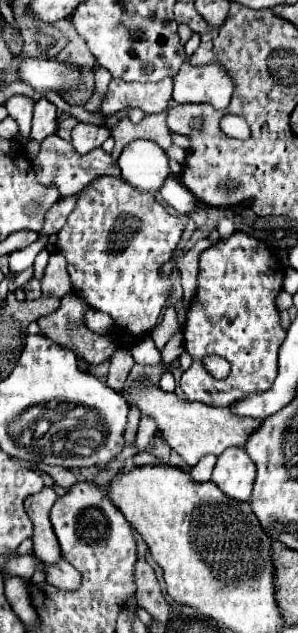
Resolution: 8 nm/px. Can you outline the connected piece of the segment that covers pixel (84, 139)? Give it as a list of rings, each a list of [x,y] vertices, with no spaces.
[[[79,122],[73,132],[71,132],[71,140],[73,146],[79,154],[87,154],[93,148],[99,148],[107,138],[109,138],[109,128],[107,126],[97,126],[97,124],[85,124]]]

